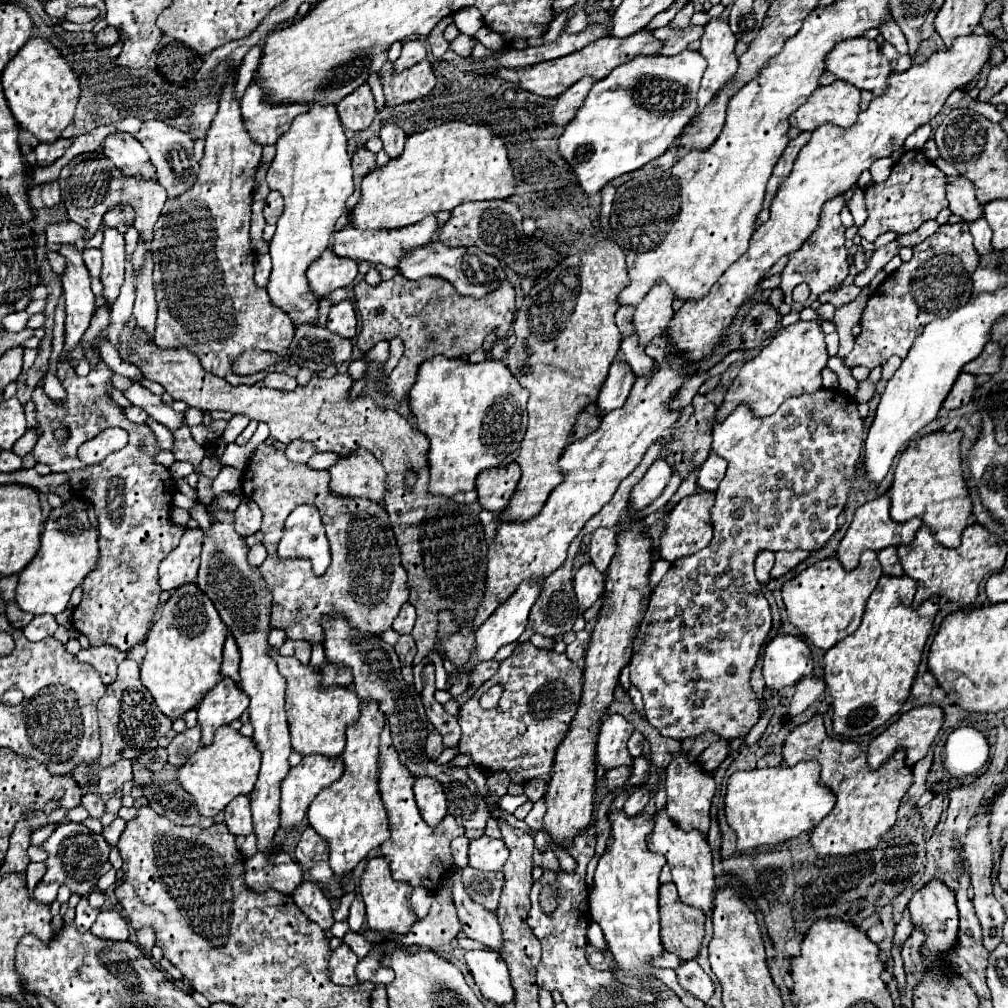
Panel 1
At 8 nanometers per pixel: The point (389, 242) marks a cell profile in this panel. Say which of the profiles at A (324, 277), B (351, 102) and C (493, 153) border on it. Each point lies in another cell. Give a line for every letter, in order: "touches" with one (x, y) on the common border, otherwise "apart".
A: touches (342, 256)
B: apart
C: touches (388, 228)

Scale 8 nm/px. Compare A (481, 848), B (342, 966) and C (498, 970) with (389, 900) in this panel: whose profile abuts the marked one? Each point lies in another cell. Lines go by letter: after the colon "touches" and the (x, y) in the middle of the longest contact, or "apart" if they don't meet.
A: apart
B: apart
C: apart

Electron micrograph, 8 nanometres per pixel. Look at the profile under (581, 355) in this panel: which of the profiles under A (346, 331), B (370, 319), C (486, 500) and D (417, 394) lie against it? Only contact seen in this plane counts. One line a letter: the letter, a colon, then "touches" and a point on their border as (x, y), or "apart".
A: apart
B: touches (514, 318)
C: touches (515, 489)
D: touches (527, 401)

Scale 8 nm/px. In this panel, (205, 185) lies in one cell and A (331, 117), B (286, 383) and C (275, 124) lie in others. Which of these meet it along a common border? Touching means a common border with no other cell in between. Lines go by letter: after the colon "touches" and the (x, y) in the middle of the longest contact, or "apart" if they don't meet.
A: touches (279, 308)
B: touches (272, 371)
C: touches (246, 128)

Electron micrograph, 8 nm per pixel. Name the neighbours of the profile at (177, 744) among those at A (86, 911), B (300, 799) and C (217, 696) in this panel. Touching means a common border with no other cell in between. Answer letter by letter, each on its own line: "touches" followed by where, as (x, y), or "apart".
A: apart
B: apart
C: touches (200, 735)

